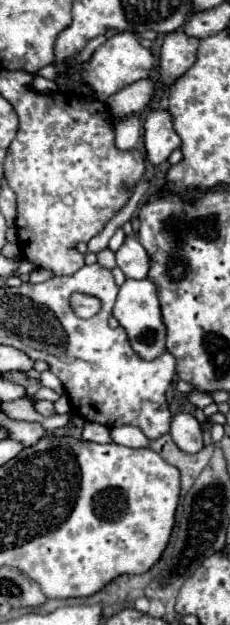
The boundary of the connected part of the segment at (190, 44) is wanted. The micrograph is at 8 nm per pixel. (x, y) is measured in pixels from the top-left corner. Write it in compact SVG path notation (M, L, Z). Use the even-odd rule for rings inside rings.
M182 30L166 34L160 52L160 76L162 82L170 82L180 78L196 60L198 40L188 38Z

